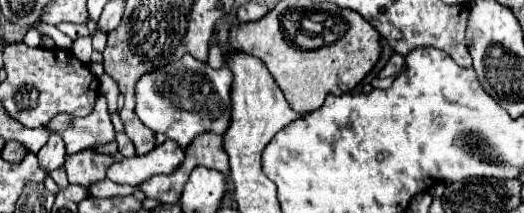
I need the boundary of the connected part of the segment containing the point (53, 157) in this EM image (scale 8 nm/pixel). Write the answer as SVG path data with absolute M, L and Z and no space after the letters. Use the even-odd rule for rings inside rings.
M52 135L36 157L38 157L40 169L46 171L46 173L52 173L58 167L62 167L64 165L64 157L66 157L66 149L64 149L62 139L56 137L56 135Z

